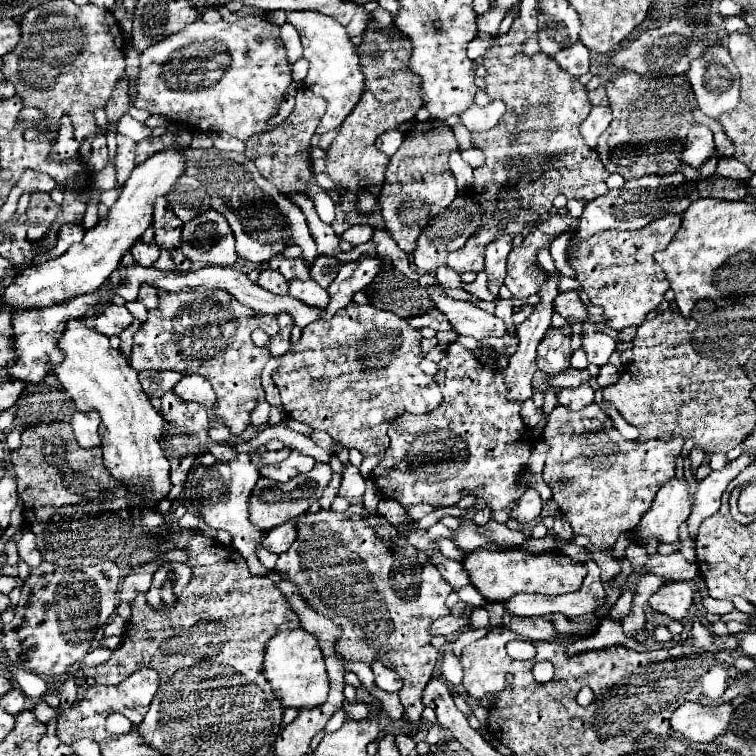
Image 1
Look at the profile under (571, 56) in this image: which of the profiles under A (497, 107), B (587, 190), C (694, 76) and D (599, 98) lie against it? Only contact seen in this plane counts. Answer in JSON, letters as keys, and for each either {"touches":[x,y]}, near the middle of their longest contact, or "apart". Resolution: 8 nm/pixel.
{"A":"apart","B":{"touches":[563,68]},"C":"apart","D":"apart"}

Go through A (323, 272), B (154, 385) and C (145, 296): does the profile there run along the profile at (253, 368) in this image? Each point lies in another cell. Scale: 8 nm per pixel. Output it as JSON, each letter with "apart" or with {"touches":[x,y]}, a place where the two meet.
{"A":"apart","B":{"touches":[161,370]},"C":{"touches":[158,303]}}

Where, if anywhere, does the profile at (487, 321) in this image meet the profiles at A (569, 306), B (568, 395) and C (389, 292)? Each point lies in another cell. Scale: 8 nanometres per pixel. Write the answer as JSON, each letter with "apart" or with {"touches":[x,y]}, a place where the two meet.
{"A":"apart","B":"apart","C":{"touches":[429,297]}}

